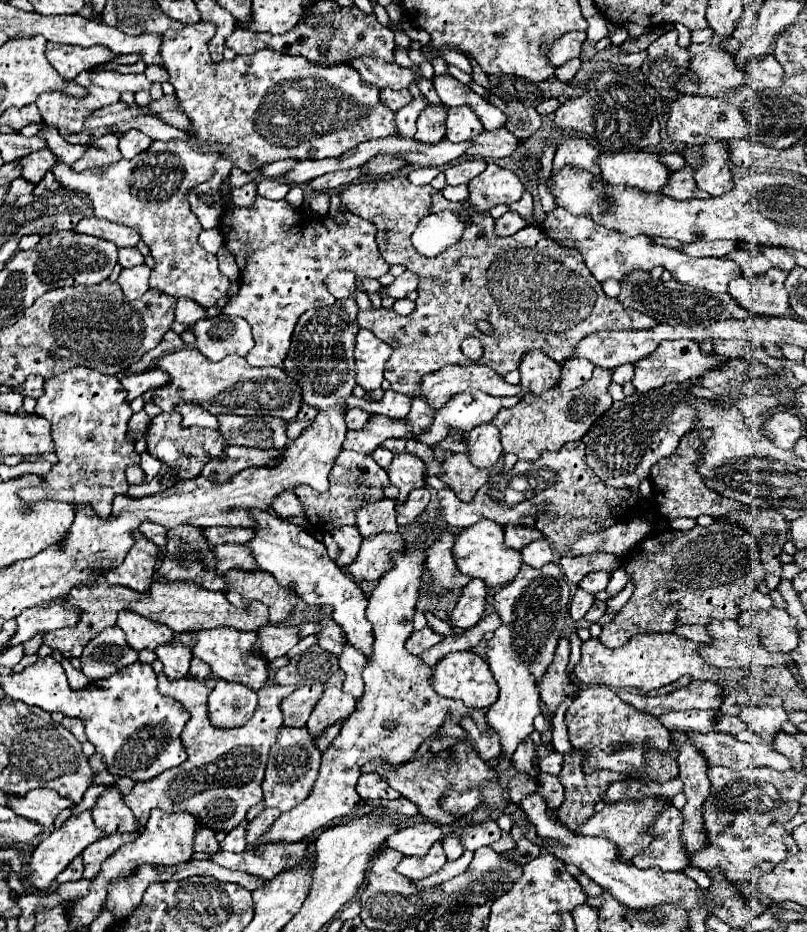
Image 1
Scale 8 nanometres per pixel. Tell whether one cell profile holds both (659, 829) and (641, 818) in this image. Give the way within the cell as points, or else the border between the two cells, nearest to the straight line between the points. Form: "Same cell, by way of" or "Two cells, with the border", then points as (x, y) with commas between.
Two cells, with the border (643, 852), (643, 848), (648, 847), (654, 838), (653, 834), (647, 832), (648, 825), (654, 819), (657, 819), (657, 816), (666, 808)

